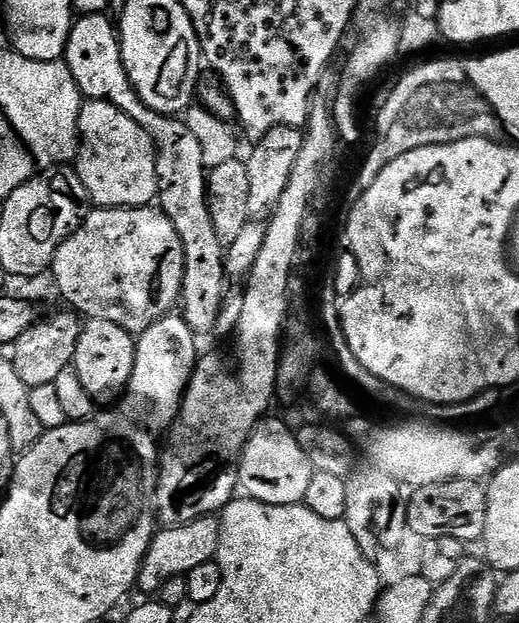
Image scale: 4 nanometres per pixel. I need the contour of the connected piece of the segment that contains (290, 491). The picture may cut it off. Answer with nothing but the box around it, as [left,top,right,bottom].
[238,418,315,507]

